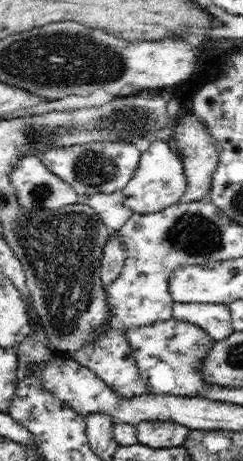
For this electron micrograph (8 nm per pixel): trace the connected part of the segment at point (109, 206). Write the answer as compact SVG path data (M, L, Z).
M122 191L111 192L111 194L105 194L104 192L87 194L80 201L87 203L97 212L110 235L119 232L123 224L129 220L129 217L135 214L125 205Z

